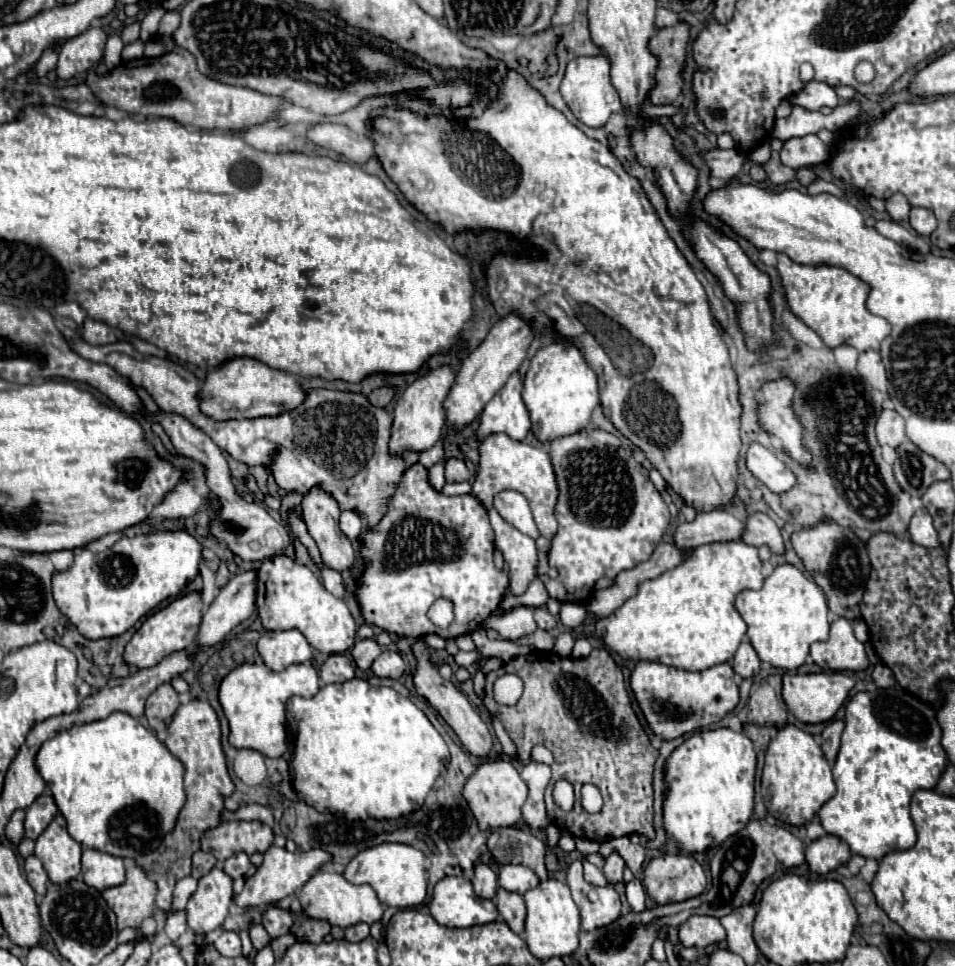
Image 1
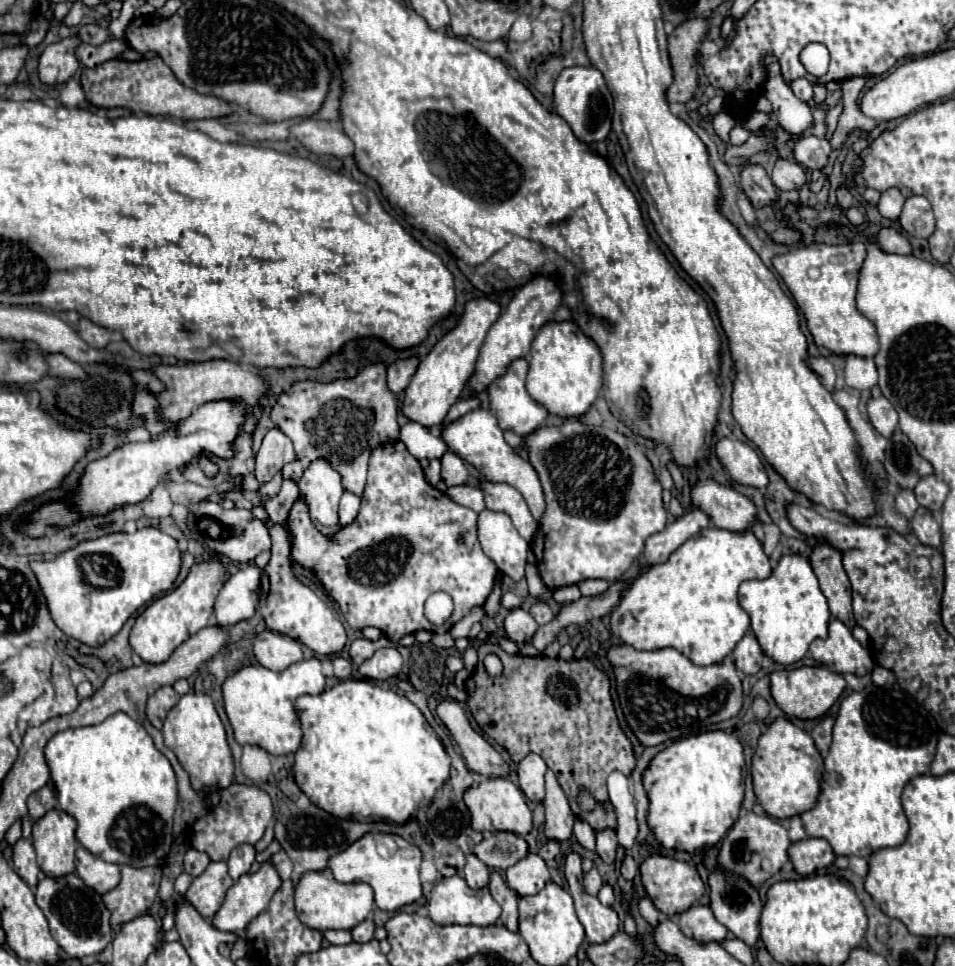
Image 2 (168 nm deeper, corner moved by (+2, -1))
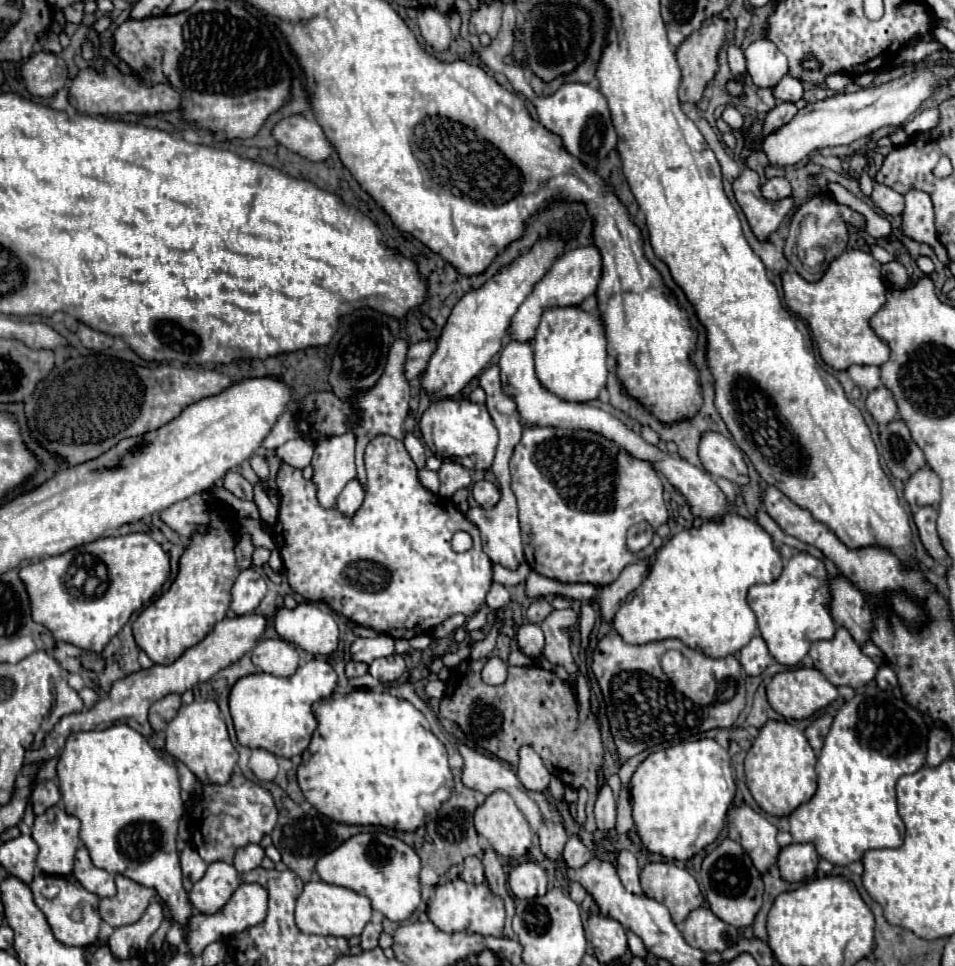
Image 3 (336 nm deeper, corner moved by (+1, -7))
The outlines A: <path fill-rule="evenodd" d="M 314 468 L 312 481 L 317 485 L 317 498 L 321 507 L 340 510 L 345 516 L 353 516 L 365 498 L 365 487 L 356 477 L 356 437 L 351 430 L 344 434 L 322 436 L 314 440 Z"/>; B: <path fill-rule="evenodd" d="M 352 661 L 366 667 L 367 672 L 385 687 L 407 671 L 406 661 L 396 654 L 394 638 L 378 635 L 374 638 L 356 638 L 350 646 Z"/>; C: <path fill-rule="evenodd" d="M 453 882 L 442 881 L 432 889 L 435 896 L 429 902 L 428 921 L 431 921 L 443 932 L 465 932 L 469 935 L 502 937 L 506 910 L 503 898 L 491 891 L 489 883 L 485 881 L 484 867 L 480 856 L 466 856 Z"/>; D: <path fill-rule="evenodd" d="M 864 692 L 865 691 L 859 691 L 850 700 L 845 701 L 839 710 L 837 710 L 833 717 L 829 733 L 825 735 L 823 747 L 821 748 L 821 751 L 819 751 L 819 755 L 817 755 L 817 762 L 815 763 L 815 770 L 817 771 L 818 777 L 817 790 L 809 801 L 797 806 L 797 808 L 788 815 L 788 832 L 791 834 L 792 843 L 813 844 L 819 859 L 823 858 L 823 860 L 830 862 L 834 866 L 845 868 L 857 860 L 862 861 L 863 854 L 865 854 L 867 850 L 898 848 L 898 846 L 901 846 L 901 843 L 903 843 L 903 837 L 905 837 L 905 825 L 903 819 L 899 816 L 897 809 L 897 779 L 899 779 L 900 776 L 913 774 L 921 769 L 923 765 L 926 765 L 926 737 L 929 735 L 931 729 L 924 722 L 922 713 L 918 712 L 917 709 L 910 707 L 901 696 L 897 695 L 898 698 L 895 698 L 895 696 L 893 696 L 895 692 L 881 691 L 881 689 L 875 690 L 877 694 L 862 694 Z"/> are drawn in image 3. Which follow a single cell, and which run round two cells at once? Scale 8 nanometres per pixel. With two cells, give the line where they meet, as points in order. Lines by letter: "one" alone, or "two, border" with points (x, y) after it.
A: two, border (356, 477), (352, 477), (344, 485), (335, 500), (336, 506)
B: two, border (394, 653), (377, 657), (366, 667)
C: two, border (458, 874), (468, 883), (484, 881)
D: one

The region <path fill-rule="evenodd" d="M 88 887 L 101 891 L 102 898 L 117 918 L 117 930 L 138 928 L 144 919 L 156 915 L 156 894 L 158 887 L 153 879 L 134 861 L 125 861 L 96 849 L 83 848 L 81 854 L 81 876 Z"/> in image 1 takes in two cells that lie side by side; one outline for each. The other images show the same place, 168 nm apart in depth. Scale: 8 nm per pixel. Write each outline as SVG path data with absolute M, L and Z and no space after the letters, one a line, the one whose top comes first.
M83 848L81 854L81 878L88 887L105 891L122 885L125 880L127 861L96 849Z
M134 861L126 863L124 883L107 888L101 894L116 915L117 930L138 928L144 919L157 913L156 882L148 878L148 874Z

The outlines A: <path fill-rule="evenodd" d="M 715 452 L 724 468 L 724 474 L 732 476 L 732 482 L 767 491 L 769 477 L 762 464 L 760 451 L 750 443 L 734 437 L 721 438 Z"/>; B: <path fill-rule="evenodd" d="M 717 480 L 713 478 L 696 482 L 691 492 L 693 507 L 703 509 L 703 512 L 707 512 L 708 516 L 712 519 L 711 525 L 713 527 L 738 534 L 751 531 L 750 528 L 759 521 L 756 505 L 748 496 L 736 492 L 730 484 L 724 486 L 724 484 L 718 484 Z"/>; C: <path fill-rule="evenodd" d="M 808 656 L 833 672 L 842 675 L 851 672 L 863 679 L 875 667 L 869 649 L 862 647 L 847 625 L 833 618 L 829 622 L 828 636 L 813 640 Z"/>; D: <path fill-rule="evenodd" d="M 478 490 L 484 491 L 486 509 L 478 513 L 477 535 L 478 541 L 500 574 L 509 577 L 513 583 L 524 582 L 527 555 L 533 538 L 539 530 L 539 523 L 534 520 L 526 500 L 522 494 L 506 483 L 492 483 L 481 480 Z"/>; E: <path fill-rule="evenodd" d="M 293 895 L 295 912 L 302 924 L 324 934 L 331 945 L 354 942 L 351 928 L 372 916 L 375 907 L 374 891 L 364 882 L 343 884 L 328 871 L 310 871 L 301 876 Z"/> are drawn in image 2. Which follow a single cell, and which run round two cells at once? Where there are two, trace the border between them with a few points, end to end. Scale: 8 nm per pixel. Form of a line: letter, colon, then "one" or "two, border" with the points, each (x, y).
A: one
B: one
C: one
D: two, border (486, 509), (505, 513), (515, 529), (530, 545)
E: two, border (350, 931), (343, 928), (328, 928), (324, 933)

